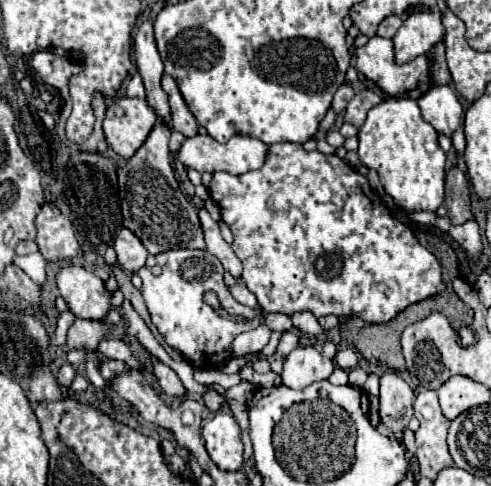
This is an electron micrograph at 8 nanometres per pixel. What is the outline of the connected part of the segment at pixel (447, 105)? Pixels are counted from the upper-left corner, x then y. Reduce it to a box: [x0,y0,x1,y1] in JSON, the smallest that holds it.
[417,85,463,137]

